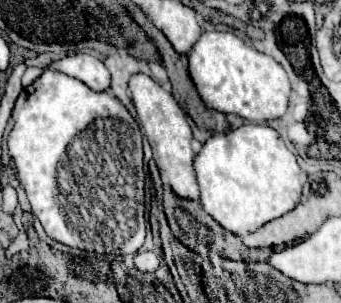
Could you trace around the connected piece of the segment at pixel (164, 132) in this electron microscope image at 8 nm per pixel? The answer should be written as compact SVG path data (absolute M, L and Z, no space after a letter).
M133 74L129 78L129 92L139 116L139 124L143 134L147 136L151 148L153 148L153 158L157 162L157 168L161 172L161 180L167 182L173 192L181 198L197 200L199 198L199 186L195 180L193 172L193 150L191 150L191 126L187 120L185 111L177 104L177 100L163 90L151 76L147 74Z

